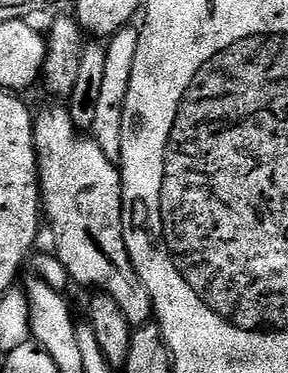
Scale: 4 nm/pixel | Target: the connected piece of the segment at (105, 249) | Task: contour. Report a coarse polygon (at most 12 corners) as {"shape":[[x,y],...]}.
{"shape":[[67,105],[34,118],[42,214],[73,283],[132,327],[152,301],[126,250],[122,180]]}

